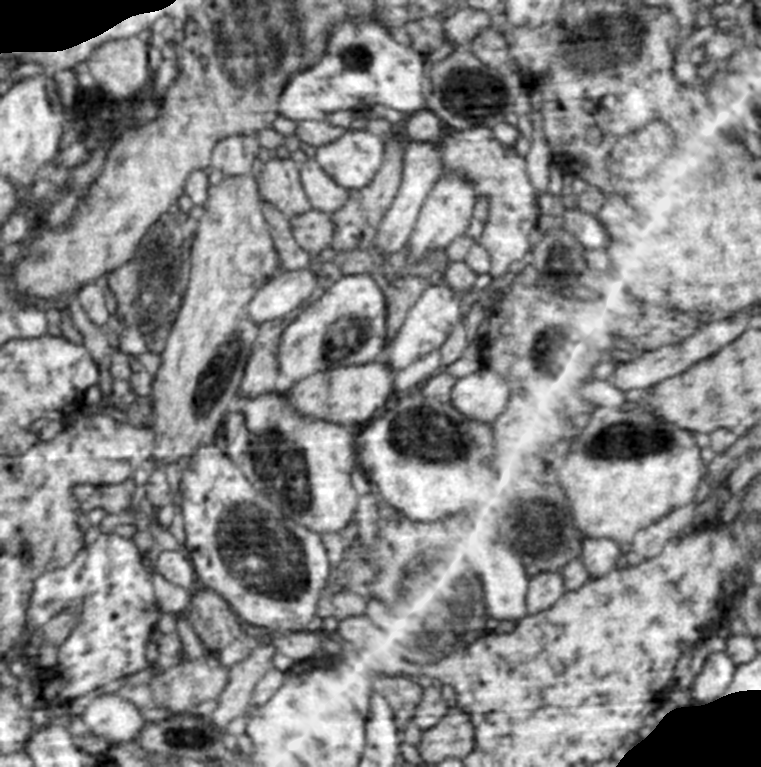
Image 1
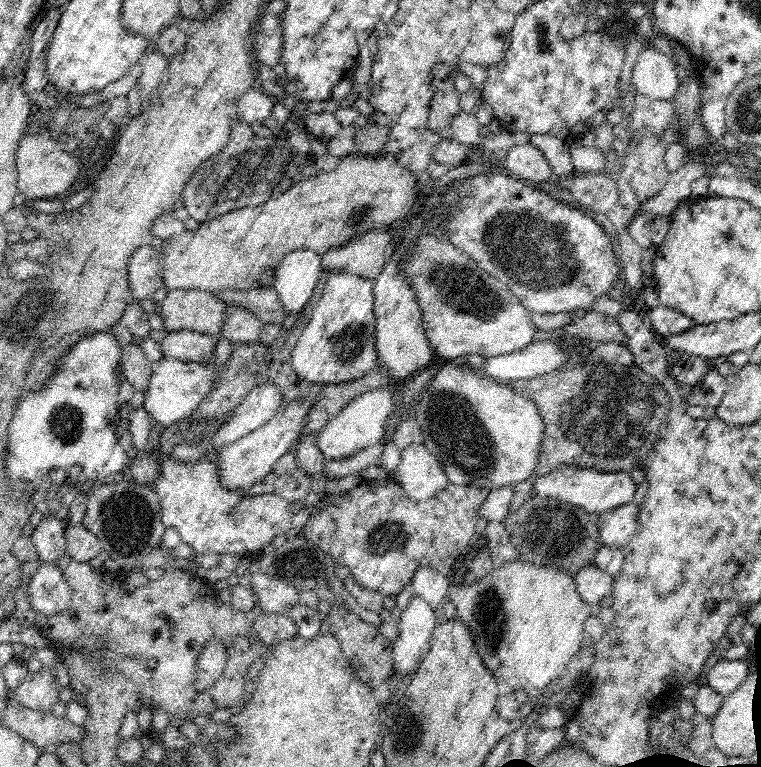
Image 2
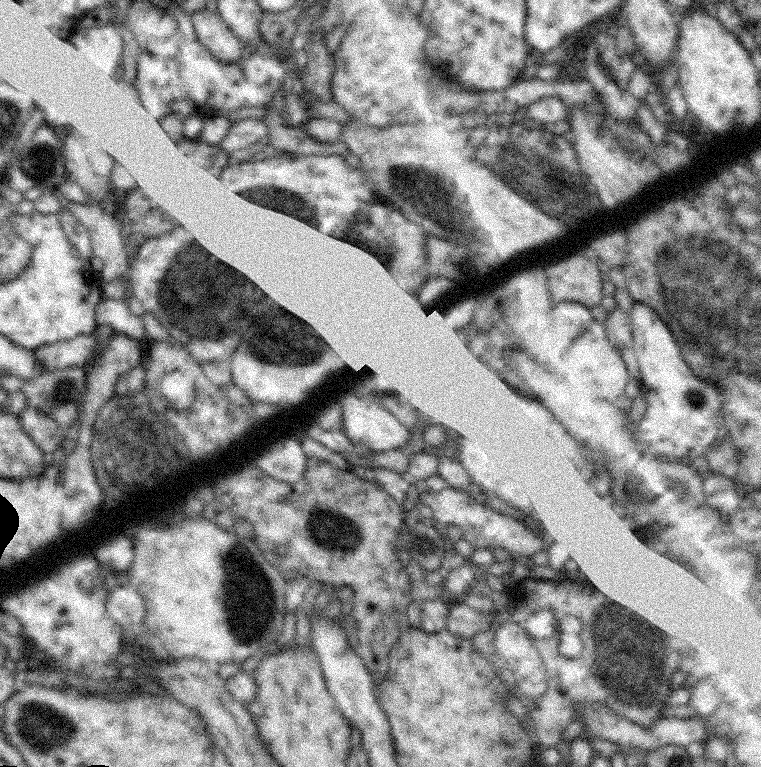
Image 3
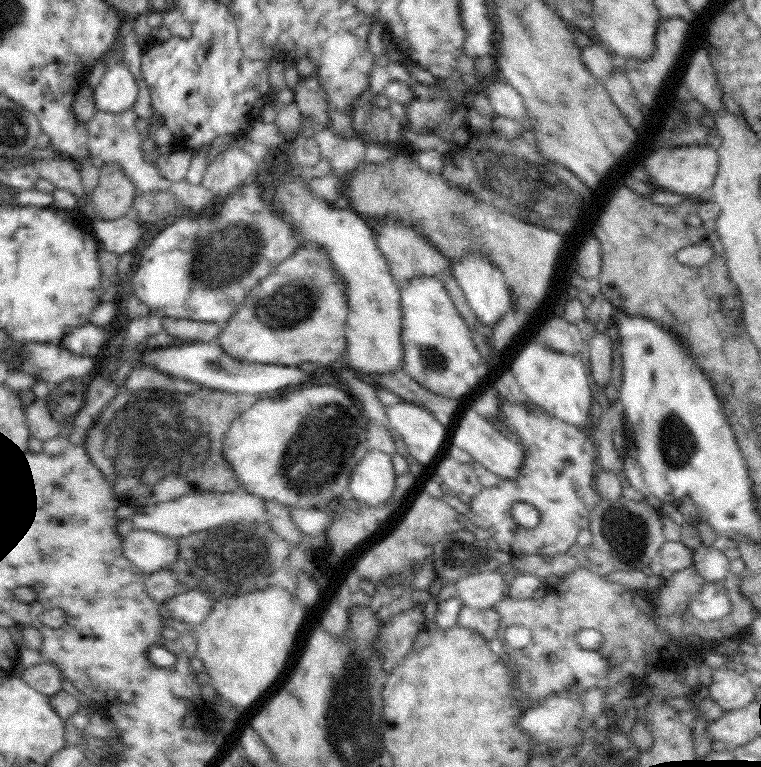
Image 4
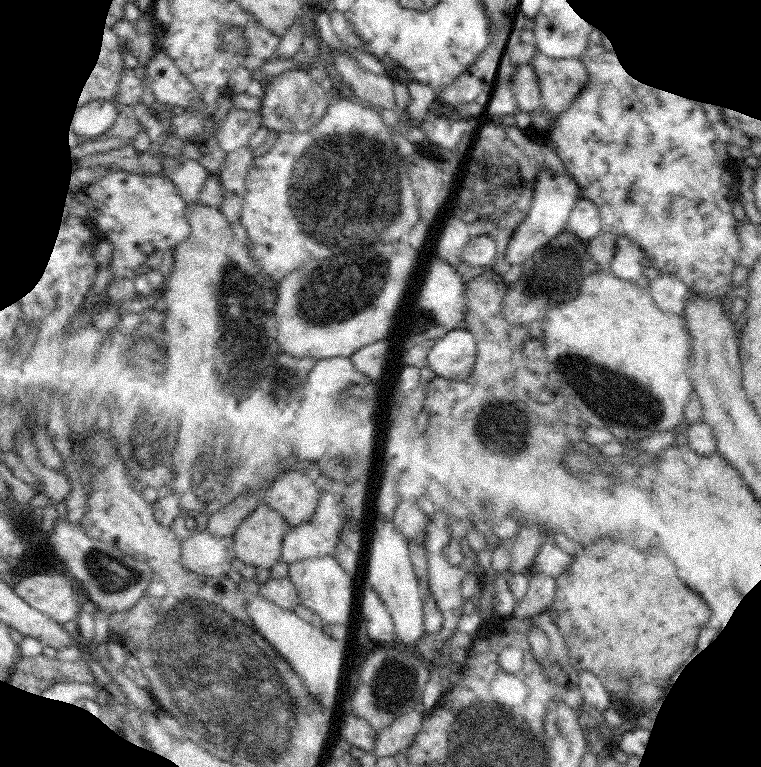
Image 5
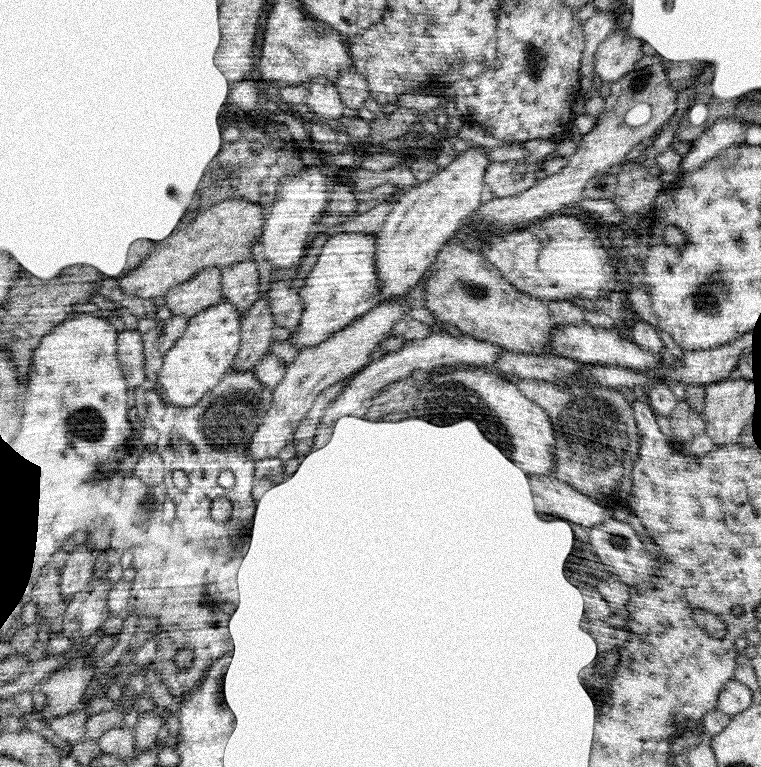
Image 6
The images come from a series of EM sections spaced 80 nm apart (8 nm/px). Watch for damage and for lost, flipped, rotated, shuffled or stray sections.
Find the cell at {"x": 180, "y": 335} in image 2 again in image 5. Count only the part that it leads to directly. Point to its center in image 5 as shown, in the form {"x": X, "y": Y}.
{"x": 318, "y": 536}

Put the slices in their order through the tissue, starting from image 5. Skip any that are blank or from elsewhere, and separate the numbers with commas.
5, 3, 1, 2, 4, 6

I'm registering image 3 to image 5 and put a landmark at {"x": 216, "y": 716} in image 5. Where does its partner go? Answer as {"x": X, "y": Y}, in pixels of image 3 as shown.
{"x": 760, "y": 324}

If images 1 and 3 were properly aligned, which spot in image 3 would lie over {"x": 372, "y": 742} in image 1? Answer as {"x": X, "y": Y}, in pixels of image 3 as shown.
{"x": 22, "y": 351}

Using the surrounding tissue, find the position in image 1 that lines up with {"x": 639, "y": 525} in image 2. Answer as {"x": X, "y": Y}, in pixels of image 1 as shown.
{"x": 549, "y": 609}

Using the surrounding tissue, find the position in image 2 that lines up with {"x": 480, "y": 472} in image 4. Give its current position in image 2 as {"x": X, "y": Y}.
{"x": 274, "y": 475}

